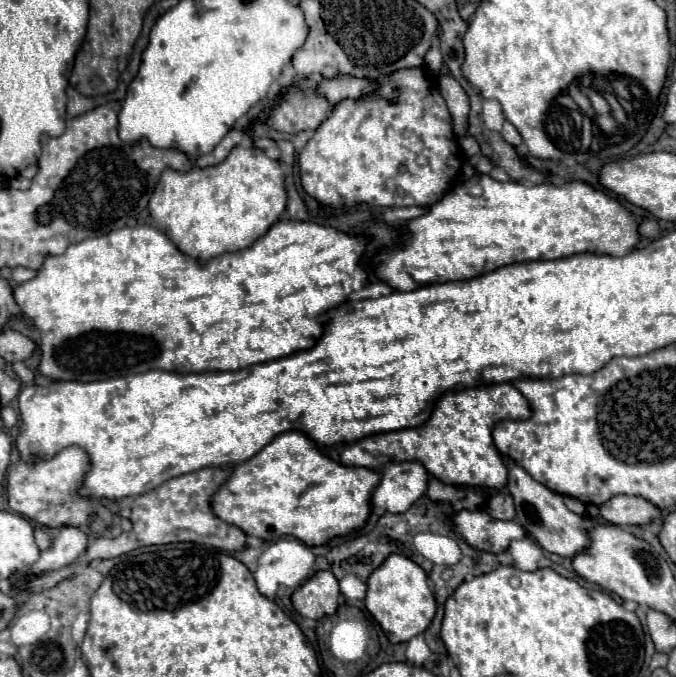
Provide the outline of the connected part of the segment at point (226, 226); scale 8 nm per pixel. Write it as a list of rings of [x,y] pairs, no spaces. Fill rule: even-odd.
[[[236,145],[218,165],[192,167],[190,171],[164,169],[148,209],[154,223],[182,253],[208,261],[222,253],[250,247],[280,219],[286,201],[288,195],[280,163],[258,147]]]

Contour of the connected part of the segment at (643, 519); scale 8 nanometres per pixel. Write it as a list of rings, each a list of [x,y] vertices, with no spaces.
[[[614,495],[600,507],[600,517],[612,525],[642,525],[660,515],[658,507],[652,507],[646,499]]]

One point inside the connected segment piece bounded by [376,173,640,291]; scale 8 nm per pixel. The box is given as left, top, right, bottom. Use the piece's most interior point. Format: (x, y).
(461, 236)

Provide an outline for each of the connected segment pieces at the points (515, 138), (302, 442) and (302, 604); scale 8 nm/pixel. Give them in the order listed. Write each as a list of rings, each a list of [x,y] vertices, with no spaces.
[[[504,121],[504,127],[502,127],[500,133],[502,133],[502,137],[504,137],[510,145],[514,145],[514,147],[522,147],[522,137],[520,137],[518,129],[516,129],[512,123]]]
[[[286,431],[274,437],[266,447],[262,447],[254,457],[236,465],[228,481],[212,495],[212,513],[240,527],[246,535],[258,537],[262,541],[274,541],[280,535],[292,535],[304,545],[322,545],[336,535],[344,535],[360,529],[370,513],[370,495],[380,481],[380,473],[366,467],[344,467],[318,451],[314,441],[310,441],[300,431]]]
[[[318,571],[292,593],[292,605],[302,617],[322,619],[336,613],[338,597],[336,577],[330,571]]]

